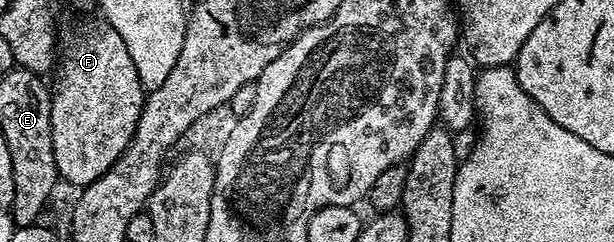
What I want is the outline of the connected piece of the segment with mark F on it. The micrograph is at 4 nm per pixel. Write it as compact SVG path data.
M103 18L98 20L75 20L65 23L58 29L58 55L55 59L53 69L53 77L55 76L55 84L52 83L50 98L51 106L51 130L52 130L52 148L55 153L55 164L57 173L62 181L67 180L69 183L77 186L76 188L84 188L93 183L101 175L113 166L115 160L123 154L128 148L130 140L133 139L135 128L138 126L139 116L142 112L142 104L145 102L146 91L138 78L138 72L135 64L132 63L131 54L127 49L127 44L123 38L116 32L115 28L111 28L109 22Z

